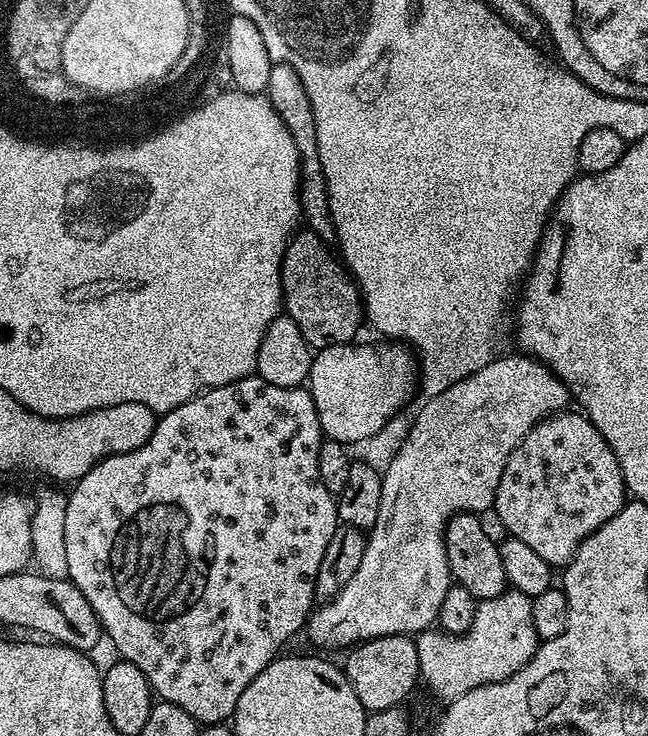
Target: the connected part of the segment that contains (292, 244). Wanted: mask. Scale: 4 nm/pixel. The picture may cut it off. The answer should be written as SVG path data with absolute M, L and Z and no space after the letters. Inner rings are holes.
M300 230L289 240L280 263L283 311L296 323L298 330L302 330L302 338L306 338L308 347L313 350L353 343L359 337L356 335L360 332L360 323L363 325L366 320L364 302L356 281L352 279L345 265L337 259L334 252L332 257L331 250L333 252L318 234L309 230Z

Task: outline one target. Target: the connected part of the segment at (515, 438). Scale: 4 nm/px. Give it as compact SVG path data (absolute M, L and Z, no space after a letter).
M523 354L508 355L497 356L482 370L478 370L474 374L462 378L458 383L450 385L446 390L442 390L442 394L429 396L423 401L425 404L421 406L420 413L417 414L416 421L413 422L412 429L408 432L408 437L401 442L400 449L393 454L388 469L386 467L383 469L382 506L378 506L378 518L367 533L366 554L362 554L362 562L358 566L358 570L354 570L354 578L350 578L350 582L346 582L346 586L342 586L342 590L334 599L321 603L308 617L306 633L308 632L310 643L317 644L320 648L344 648L343 650L348 650L355 645L364 643L366 640L382 638L383 636L412 636L417 634L416 632L422 631L423 628L429 627L428 629L431 629L436 624L438 606L442 606L442 598L446 598L446 590L454 582L450 562L446 558L446 542L444 541L444 531L448 521L459 512L473 514L488 512L495 505L498 482L502 482L502 470L506 470L506 462L510 458L510 454L514 454L514 450L520 445L522 438L526 438L526 434L530 434L530 430L534 430L534 426L539 424L541 420L555 413L565 411L570 404L567 386L545 364L541 364L539 360Z

